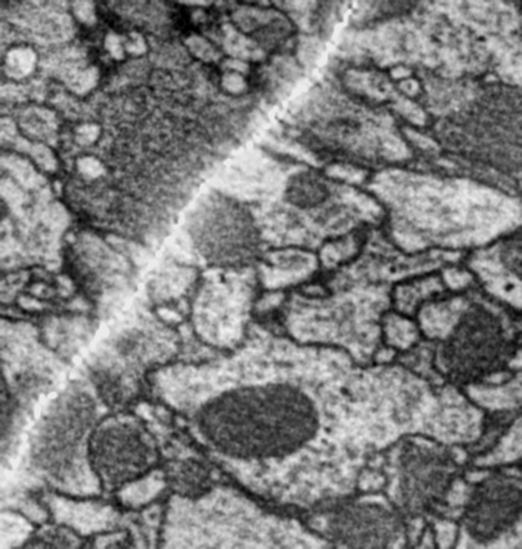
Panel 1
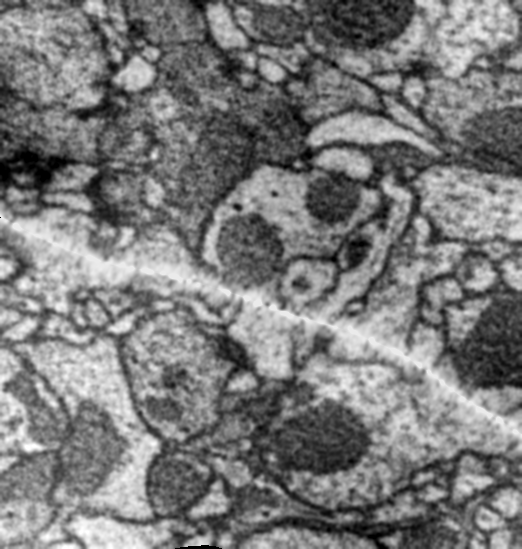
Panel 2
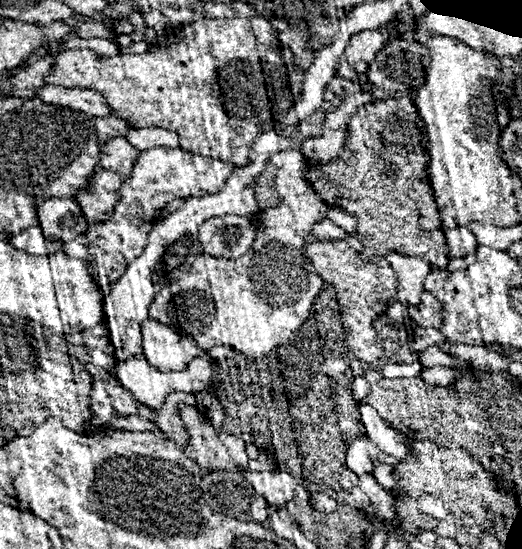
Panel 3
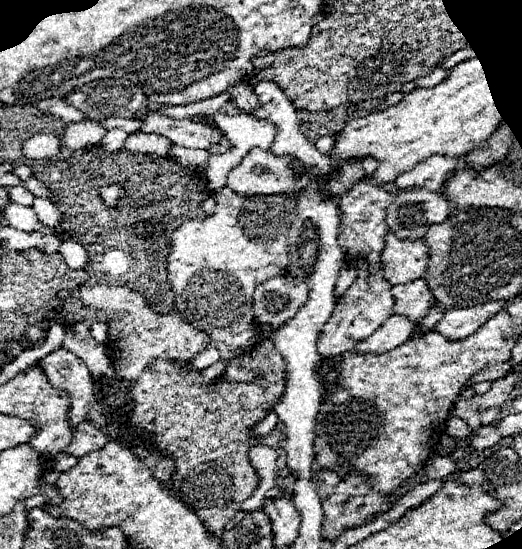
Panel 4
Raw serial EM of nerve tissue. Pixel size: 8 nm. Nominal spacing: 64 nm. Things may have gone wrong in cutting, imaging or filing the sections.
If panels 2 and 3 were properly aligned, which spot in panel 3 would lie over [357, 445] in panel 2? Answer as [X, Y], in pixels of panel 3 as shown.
[219, 78]

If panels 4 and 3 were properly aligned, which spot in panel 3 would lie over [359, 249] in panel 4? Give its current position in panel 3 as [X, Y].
[131, 224]

